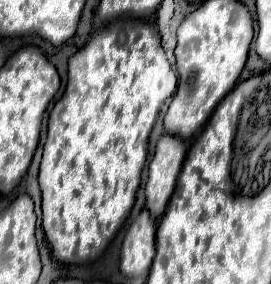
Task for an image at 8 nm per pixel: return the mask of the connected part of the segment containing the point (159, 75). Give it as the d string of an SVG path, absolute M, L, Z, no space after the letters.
M148 23L148 27L130 27L130 31L118 31L118 27L104 27L78 53L74 53L68 59L68 85L66 85L66 91L64 91L62 99L50 111L48 139L46 139L46 145L44 145L44 155L42 155L42 163L40 163L40 175L38 175L38 183L40 183L40 189L42 189L42 229L46 233L46 241L52 249L52 257L56 261L72 264L85 259L96 258L112 241L116 231L122 227L122 223L126 221L126 217L128 217L128 213L134 205L134 199L136 199L134 195L136 195L138 185L140 185L142 167L144 167L146 155L148 155L148 135L154 127L154 121L160 113L162 103L174 91L176 91L176 73L170 69L166 53L160 45L160 37L156 35L152 23Z

